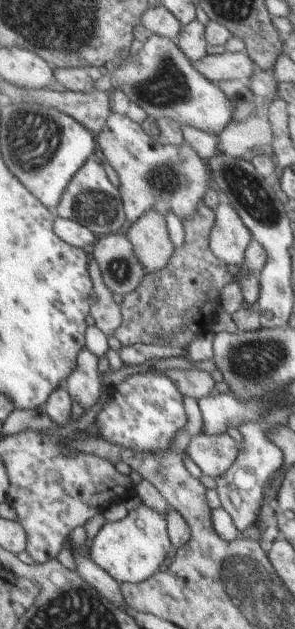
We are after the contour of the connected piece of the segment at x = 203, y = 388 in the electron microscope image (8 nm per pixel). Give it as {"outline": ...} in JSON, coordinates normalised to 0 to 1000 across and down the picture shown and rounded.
{"outline":[[[559,587],[549,591],[573,601],[580,612],[620,628],[671,636],[725,622],[722,603],[708,591],[675,587]]]}

